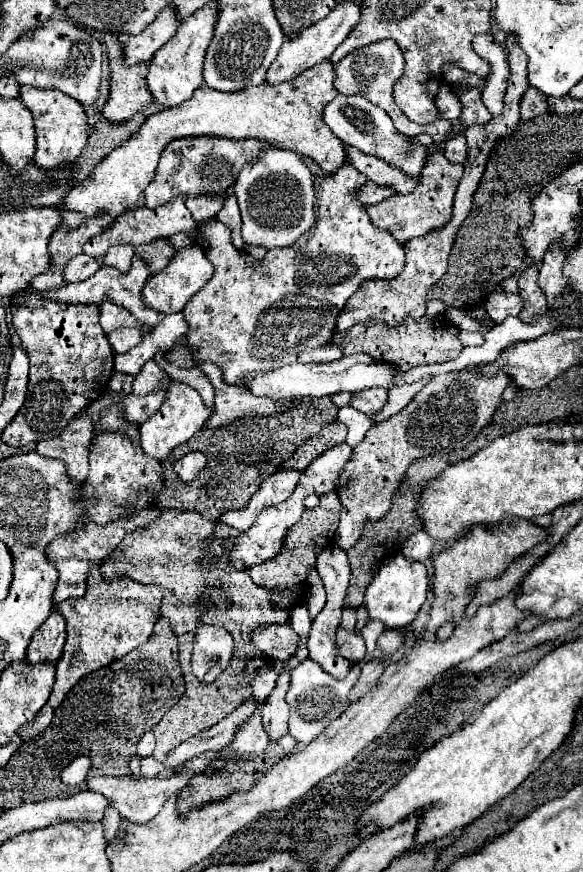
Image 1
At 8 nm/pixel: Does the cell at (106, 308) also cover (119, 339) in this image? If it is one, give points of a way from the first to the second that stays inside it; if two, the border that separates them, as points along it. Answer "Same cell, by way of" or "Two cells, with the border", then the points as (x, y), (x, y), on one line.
Two cells, with the border (107, 334), (112, 333), (113, 331), (115, 331), (115, 329), (124, 326), (141, 329)

